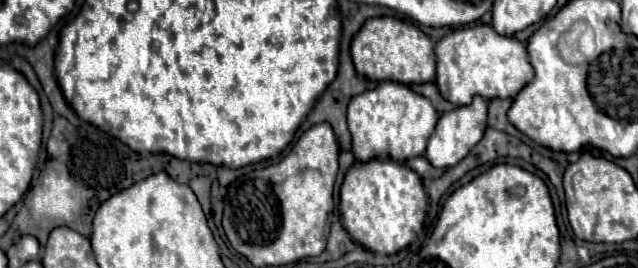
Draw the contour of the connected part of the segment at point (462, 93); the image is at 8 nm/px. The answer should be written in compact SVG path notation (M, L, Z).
M489 24L461 26L449 32L435 44L435 54L437 54L435 84L441 96L455 106L471 102L475 94L483 96L485 100L515 98L515 94L535 76L525 46L515 36L497 34Z

